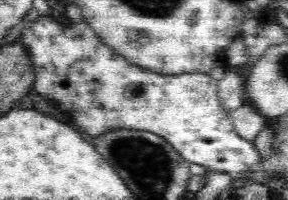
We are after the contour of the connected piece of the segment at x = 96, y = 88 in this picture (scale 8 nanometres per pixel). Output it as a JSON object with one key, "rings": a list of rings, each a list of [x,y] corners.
{"rings":[[[39,16],[35,22],[25,23],[22,29],[22,35],[18,39],[29,52],[31,56],[31,64],[33,64],[33,72],[35,72],[35,81],[32,85],[33,91],[45,99],[53,99],[59,104],[59,109],[67,114],[69,118],[69,124],[72,127],[79,128],[89,135],[103,135],[103,133],[109,133],[116,130],[137,130],[139,132],[150,132],[163,137],[163,140],[167,141],[171,146],[177,150],[177,153],[181,155],[189,164],[199,164],[205,166],[207,170],[217,173],[231,174],[233,176],[240,173],[247,173],[247,171],[253,171],[254,173],[260,173],[266,175],[264,170],[263,158],[259,156],[259,152],[255,149],[254,143],[242,139],[236,132],[234,122],[230,112],[222,109],[219,99],[219,80],[214,79],[206,73],[193,72],[193,73],[181,73],[179,75],[163,75],[155,73],[149,69],[140,68],[137,65],[131,64],[127,61],[127,58],[116,54],[111,46],[104,44],[96,35],[91,26],[86,22],[72,23],[66,16]]]}

